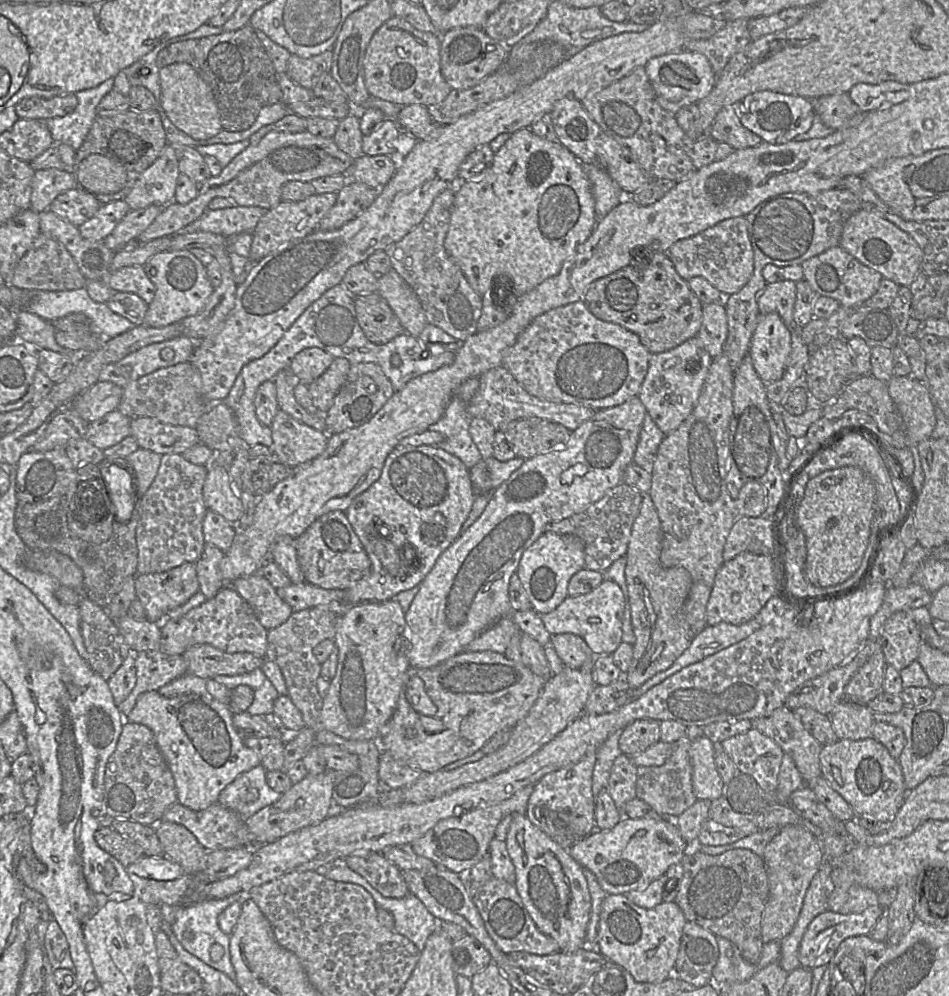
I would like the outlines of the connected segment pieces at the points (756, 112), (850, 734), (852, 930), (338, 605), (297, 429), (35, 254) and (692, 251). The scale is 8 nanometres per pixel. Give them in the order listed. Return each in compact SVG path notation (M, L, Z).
M766 90L747 95L739 103L738 111L743 126L771 144L783 144L805 133L815 115L812 100Z
M838 703L830 713L832 728L838 738L862 740L872 737L873 711L865 704Z
M880 904L870 906L861 913L840 914L829 910L823 911L811 921L802 937L798 952L800 966L810 970L826 966L845 939L868 935L885 913L886 909Z
M307 581L301 584L290 583L286 587L277 589L277 592L292 607L293 612L316 606L328 606L338 616L342 616L353 606L346 602L346 591L323 589Z
M278 409L271 425L275 459L294 468L313 460L325 450L329 435L299 422Z
M40 234L18 262L10 285L27 290L70 291L86 288L87 282L70 252L61 243Z
M744 216L725 219L695 236L679 240L666 253L682 279L703 277L723 295L740 291L754 271L754 252Z

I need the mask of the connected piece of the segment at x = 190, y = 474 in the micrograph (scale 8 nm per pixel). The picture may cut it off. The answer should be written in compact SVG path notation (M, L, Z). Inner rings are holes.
M180 454L162 455L156 478L147 492L139 497L141 516L136 529L137 575L165 572L188 562L196 564L206 545L203 534L203 520L208 511L203 499L206 476L207 466L192 464Z

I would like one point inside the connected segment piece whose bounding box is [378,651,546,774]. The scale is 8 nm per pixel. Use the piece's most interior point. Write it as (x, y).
(477, 694)

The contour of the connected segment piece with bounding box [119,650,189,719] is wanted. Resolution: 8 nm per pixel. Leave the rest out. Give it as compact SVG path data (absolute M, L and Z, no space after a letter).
M158 650L140 652L135 654L135 658L136 684L119 706L125 719L141 694L158 691L164 685L189 672L187 661L183 655L169 655Z

